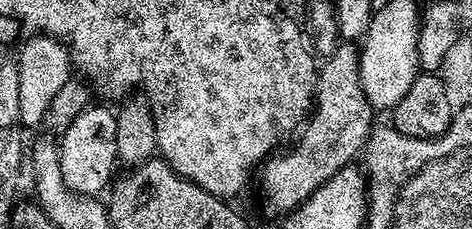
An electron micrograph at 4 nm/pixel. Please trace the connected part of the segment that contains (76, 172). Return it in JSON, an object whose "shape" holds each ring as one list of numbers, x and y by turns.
{"shape":[[96,105,86,107,85,111,79,113,79,117,75,117,75,121,71,121,69,128,60,136,59,150,61,153,59,169,63,169,63,181,67,181,70,189,80,195,100,196,110,180,114,178,113,166,118,166,119,163,116,114,105,107,96,107]]}

